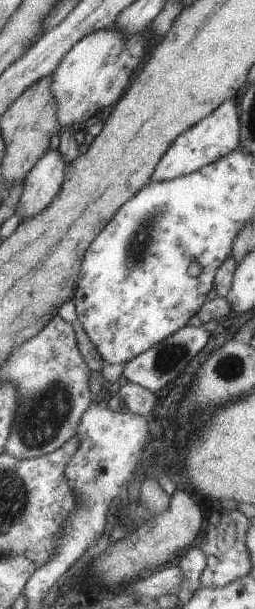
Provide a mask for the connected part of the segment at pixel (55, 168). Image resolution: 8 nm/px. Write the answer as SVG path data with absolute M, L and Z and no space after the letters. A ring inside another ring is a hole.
M49 149L35 167L28 171L23 193L16 207L16 213L22 221L33 218L53 201L64 182L66 167L59 150Z

